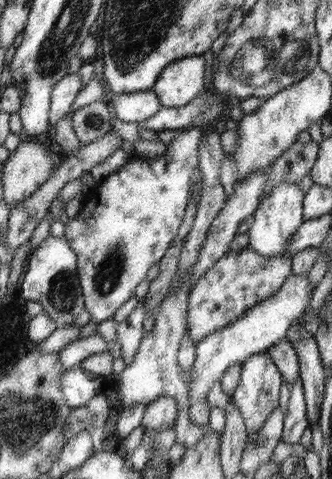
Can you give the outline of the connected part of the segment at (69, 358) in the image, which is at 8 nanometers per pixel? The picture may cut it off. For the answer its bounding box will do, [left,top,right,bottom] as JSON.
[59,334,111,371]

